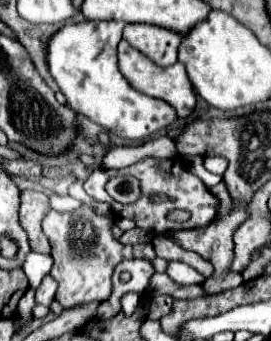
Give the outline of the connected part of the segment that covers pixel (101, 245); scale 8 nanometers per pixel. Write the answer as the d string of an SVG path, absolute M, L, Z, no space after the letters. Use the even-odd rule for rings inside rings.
M88 207L78 209L78 213L82 215L78 215L76 219L76 213L50 211L42 223L42 229L46 231L52 245L54 267L50 275L58 281L56 301L64 309L88 301L106 301L112 293L112 271L120 261L138 257L152 261L156 257L152 243L138 243L124 247L120 241L116 241L110 231L112 221L108 217L100 217Z

